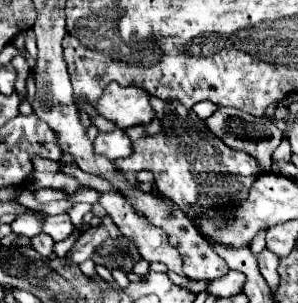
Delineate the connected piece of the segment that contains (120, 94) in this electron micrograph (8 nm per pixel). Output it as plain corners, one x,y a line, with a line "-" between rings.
109,83
97,103
97,113
115,121
119,129
147,125
155,119
155,109
151,105
149,93
137,85
121,87
117,83

